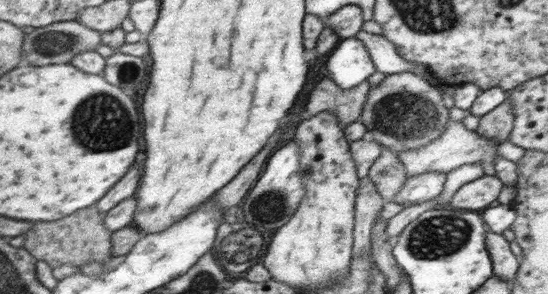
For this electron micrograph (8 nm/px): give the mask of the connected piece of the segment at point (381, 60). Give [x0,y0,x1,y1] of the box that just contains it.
[354,30,427,80]

